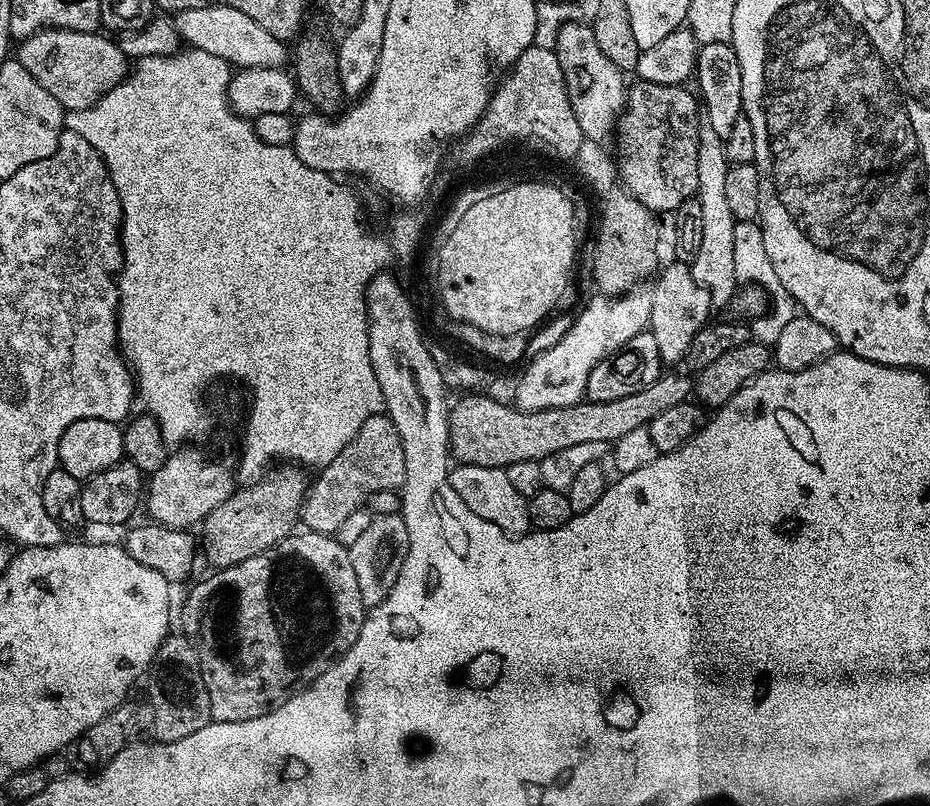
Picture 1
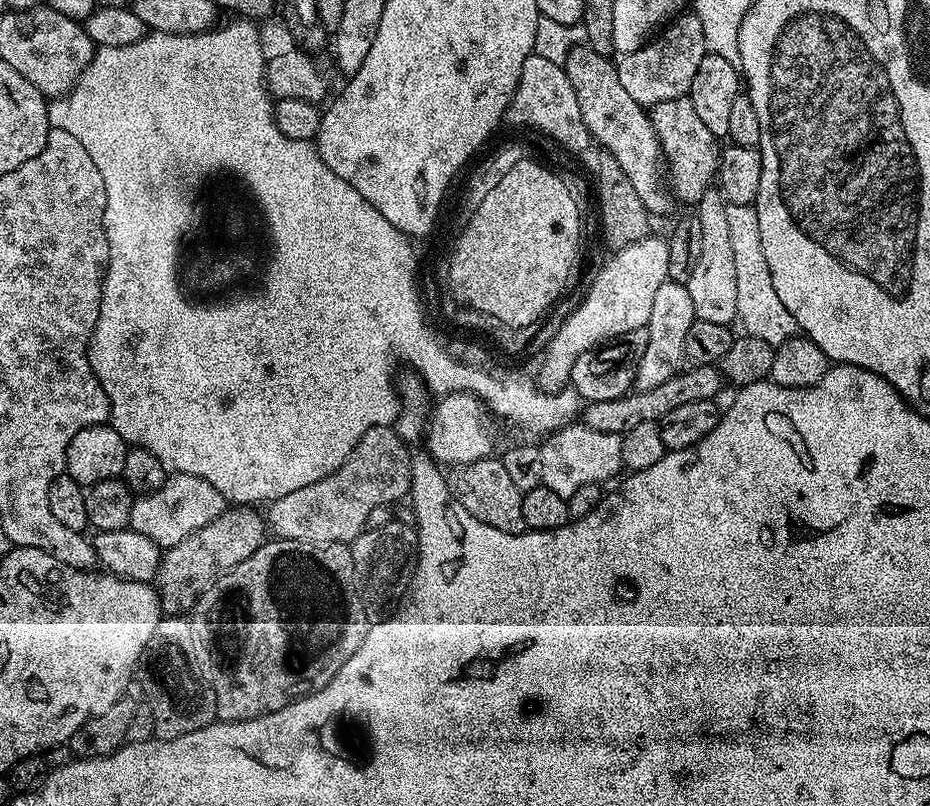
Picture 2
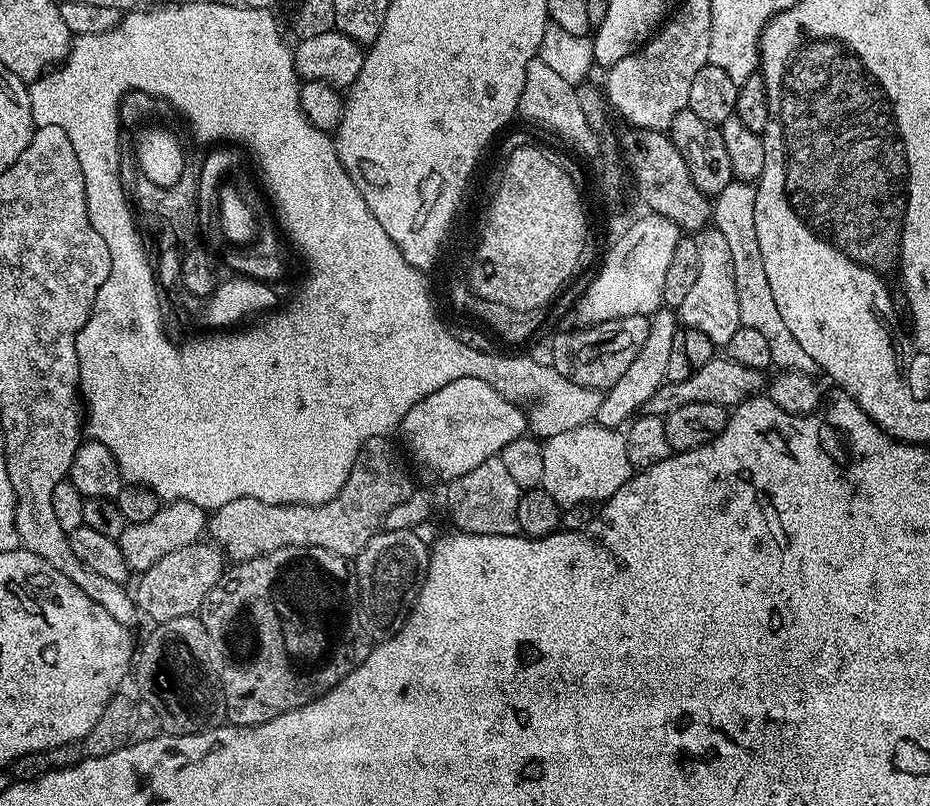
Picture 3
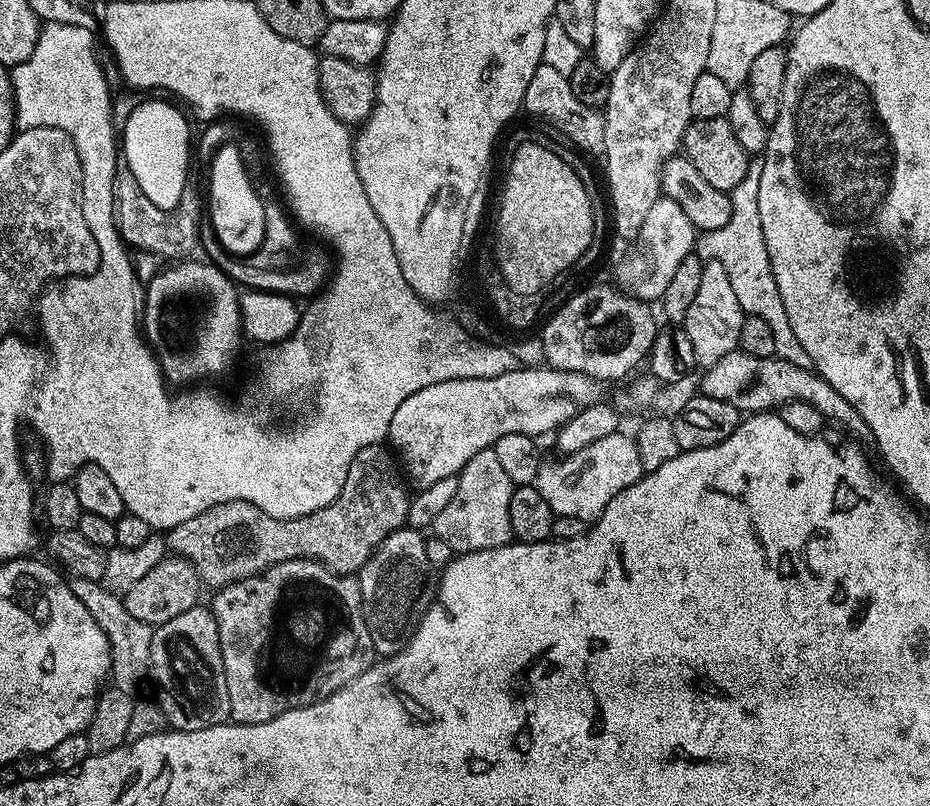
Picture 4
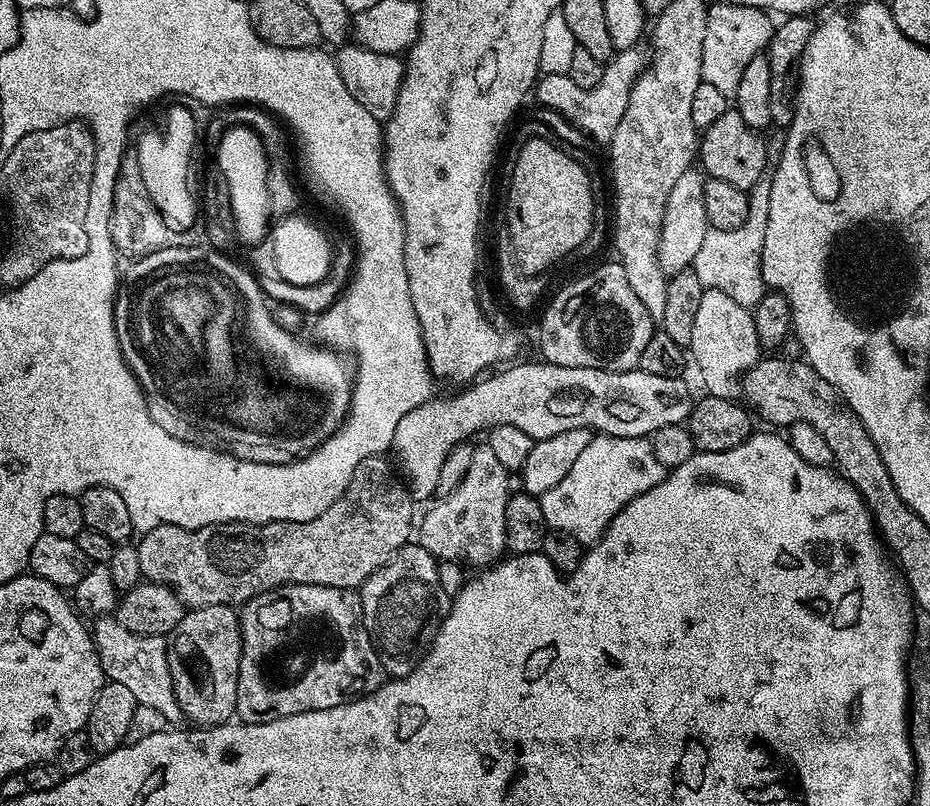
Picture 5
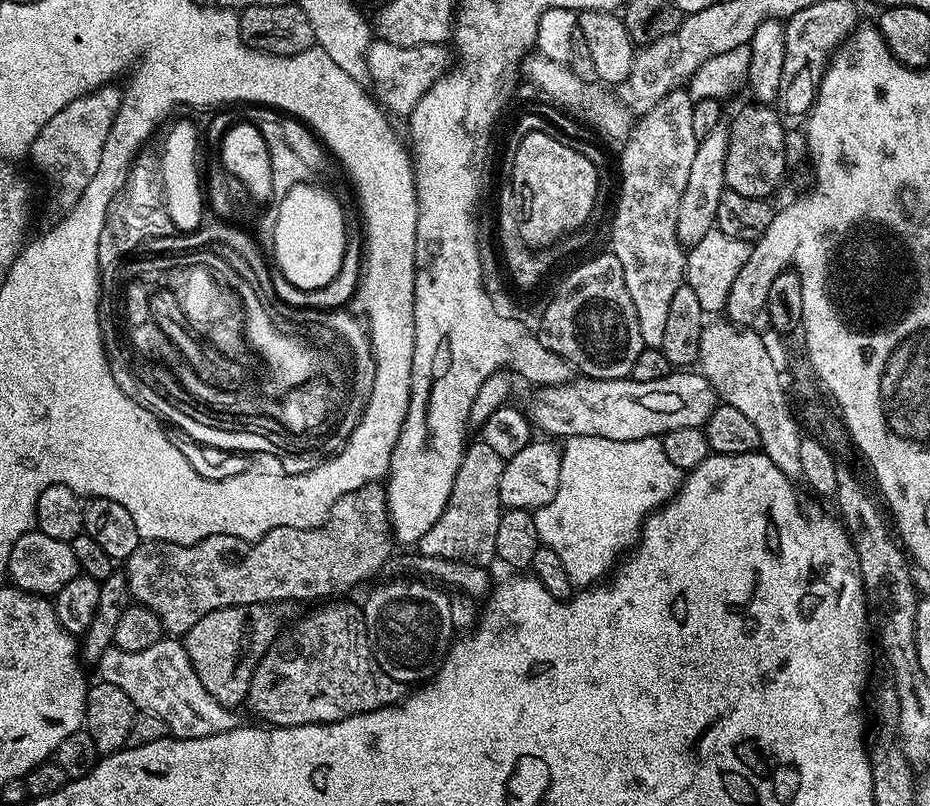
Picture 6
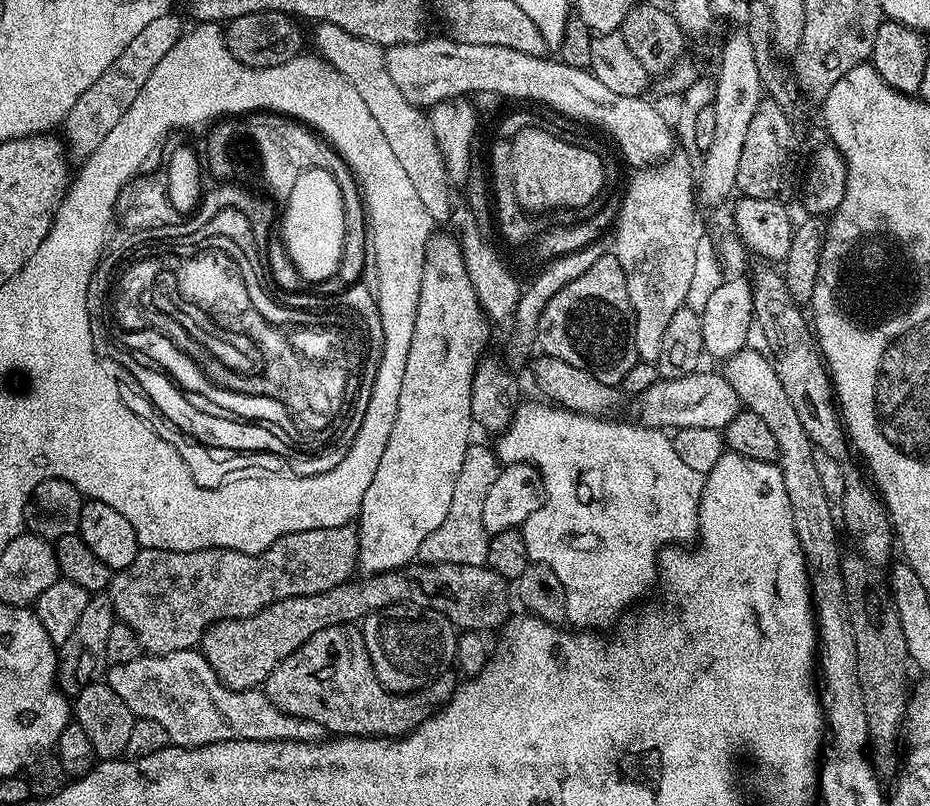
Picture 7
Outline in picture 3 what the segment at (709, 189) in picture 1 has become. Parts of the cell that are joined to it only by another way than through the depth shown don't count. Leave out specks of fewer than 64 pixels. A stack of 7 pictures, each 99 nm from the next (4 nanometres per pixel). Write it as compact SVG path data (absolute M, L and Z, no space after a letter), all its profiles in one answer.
M709 226L699 233L698 278L694 286L686 293L686 299L678 310L678 320L685 328L702 330L714 346L727 346L734 330L742 325L738 314L738 286L734 286L734 261L730 254L730 245L715 226Z

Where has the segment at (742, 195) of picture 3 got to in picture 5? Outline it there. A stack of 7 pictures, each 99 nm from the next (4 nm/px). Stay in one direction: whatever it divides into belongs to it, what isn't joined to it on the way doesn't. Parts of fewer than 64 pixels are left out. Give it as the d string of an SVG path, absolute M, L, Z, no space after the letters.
M765 178L748 189L748 213L746 222L738 226L738 230L718 230L709 228L706 238L702 238L702 247L692 263L694 274L698 274L698 282L704 289L722 290L722 294L730 294L734 302L746 309L753 309L764 297L766 285L762 278L760 263L762 262L762 242L766 242L766 222L770 214L771 179Z

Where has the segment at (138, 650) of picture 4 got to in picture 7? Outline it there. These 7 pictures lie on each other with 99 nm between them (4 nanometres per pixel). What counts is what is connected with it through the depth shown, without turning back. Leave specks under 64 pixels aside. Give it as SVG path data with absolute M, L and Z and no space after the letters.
M191 648L165 656L141 654L134 662L113 664L107 669L106 682L136 717L158 722L158 726L166 730L169 741L178 748L201 748L231 740L301 740L310 744L326 736L318 722L278 710L263 690L227 688L216 677L203 652Z

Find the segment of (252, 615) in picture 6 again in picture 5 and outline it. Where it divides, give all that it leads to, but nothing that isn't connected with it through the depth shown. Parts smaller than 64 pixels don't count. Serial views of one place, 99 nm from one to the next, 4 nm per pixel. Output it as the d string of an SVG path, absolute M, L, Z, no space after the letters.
M219 604L218 606L202 606L185 611L183 618L174 626L174 630L167 637L168 642L168 665L170 666L170 678L174 682L174 694L178 698L178 706L185 717L189 716L196 726L211 726L213 724L227 724L236 716L236 699L238 698L238 666L242 646L240 645L240 618L237 609L231 604Z

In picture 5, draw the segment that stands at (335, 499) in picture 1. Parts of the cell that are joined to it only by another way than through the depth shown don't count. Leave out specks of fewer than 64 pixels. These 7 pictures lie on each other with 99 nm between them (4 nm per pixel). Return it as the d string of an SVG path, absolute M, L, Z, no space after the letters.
M383 455L362 458L362 462L358 462L358 470L354 470L350 478L350 486L346 486L338 502L334 502L330 510L322 510L318 518L310 518L306 522L279 520L269 524L215 524L205 528L169 524L154 526L154 530L143 533L136 544L141 577L145 581L173 588L176 597L189 609L219 604L243 606L258 594L281 588L284 584L359 589L364 580L374 574L374 570L381 568L414 536L414 501L397 469L384 459Z

